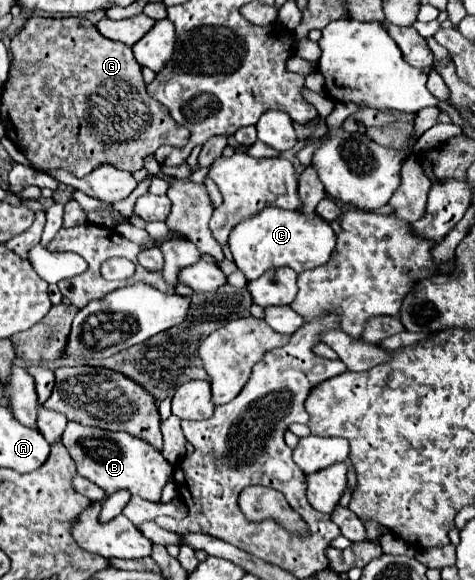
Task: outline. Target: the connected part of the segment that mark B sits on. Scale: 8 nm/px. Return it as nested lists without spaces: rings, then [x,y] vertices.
[[[69,421],[63,433],[63,445],[73,457],[77,473],[103,487],[107,495],[119,489],[129,489],[133,495],[139,495],[149,501],[159,501],[161,489],[171,481],[175,471],[175,467],[171,467],[163,459],[161,451],[127,433],[113,433],[99,427],[85,427],[75,421]]]

